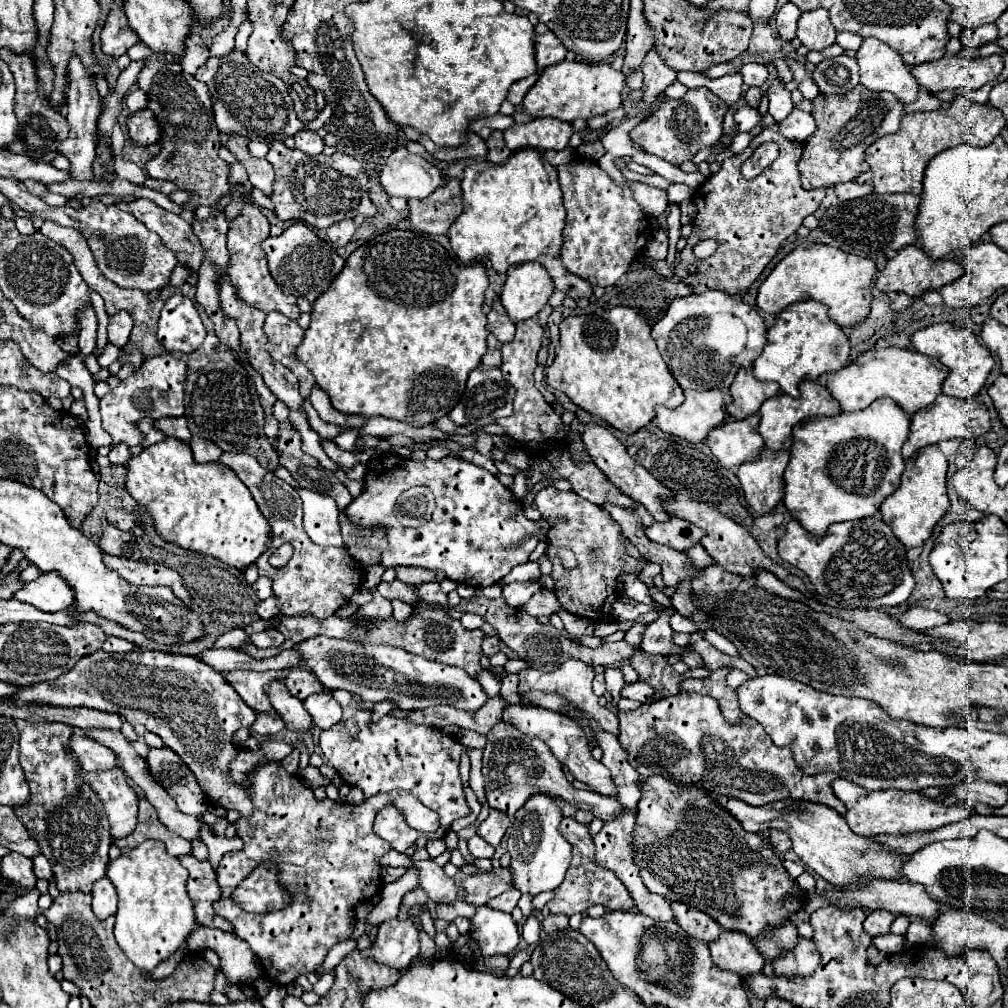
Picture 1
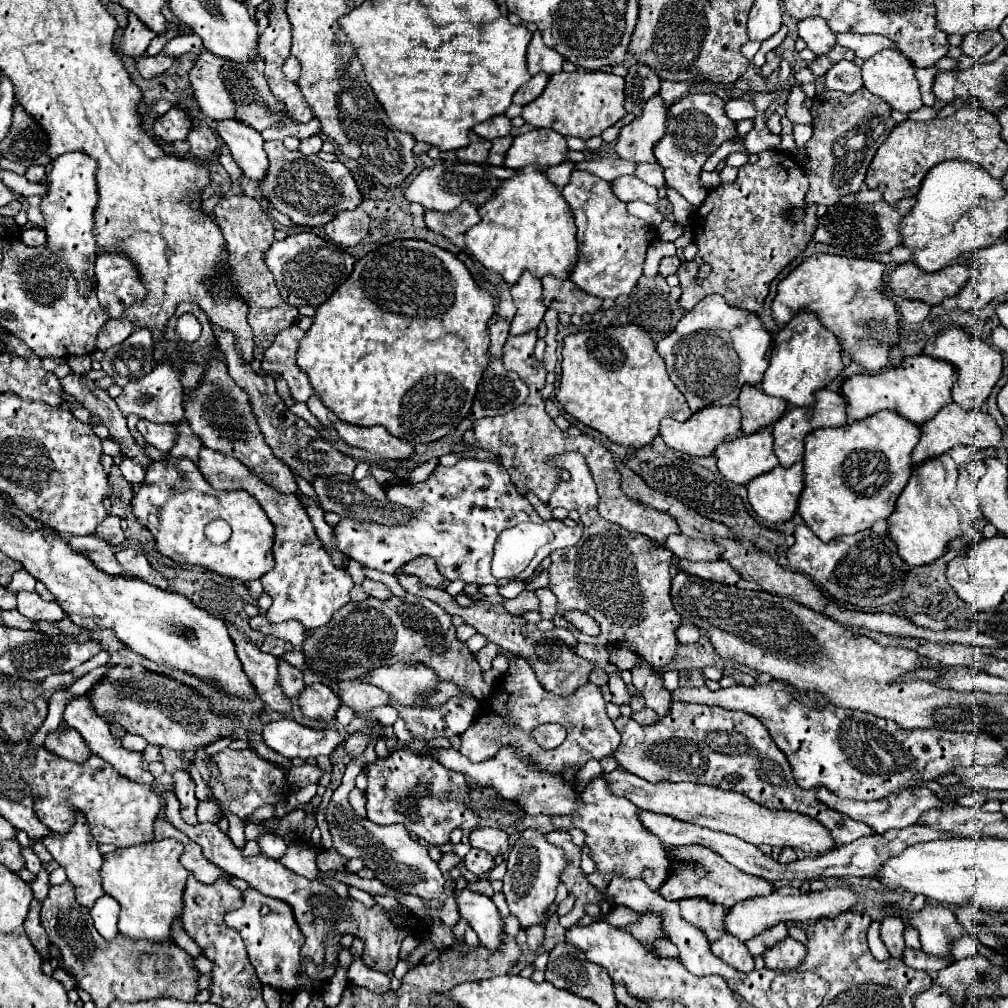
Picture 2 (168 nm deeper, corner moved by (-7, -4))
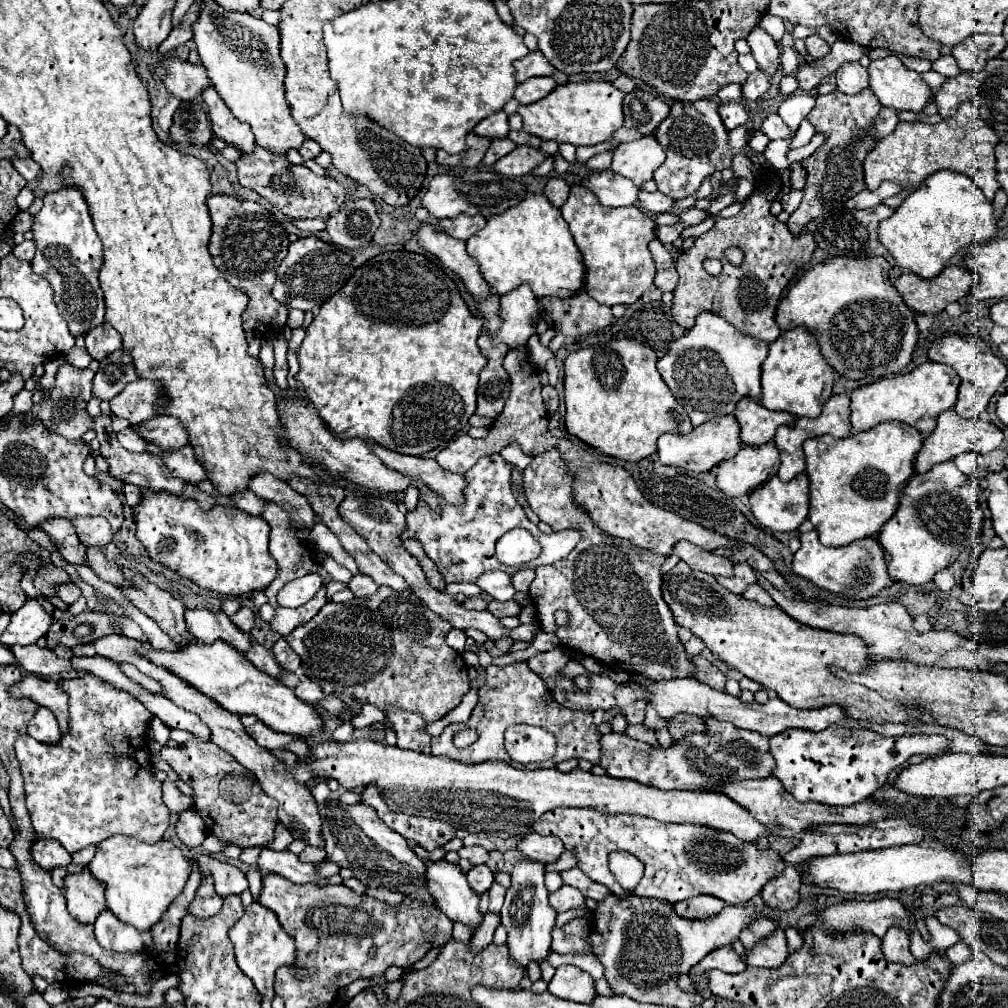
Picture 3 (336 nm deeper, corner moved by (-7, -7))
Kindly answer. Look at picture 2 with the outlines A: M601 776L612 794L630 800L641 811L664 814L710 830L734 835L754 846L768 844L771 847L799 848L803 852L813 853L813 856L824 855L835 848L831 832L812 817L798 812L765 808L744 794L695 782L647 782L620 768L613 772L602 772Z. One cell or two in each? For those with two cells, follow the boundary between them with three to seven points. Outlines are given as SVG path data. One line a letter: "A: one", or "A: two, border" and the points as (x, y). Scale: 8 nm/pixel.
A: one

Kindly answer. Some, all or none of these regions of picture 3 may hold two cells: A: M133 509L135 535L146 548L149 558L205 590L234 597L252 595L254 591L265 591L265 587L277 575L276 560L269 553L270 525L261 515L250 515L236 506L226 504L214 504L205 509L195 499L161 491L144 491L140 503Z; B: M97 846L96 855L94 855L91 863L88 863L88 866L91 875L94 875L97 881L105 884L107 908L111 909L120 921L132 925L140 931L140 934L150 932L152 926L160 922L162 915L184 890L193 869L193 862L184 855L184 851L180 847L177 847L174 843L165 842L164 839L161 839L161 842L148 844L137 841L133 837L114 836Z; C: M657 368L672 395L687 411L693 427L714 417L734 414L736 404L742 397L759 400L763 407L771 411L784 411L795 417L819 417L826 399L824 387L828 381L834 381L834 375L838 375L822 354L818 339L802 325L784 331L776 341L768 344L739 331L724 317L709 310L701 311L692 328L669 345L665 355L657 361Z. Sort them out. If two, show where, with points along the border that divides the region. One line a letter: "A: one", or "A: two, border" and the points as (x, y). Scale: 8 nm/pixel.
A: one
B: one
C: two, border (769, 344), (767, 355), (760, 366), (759, 399)

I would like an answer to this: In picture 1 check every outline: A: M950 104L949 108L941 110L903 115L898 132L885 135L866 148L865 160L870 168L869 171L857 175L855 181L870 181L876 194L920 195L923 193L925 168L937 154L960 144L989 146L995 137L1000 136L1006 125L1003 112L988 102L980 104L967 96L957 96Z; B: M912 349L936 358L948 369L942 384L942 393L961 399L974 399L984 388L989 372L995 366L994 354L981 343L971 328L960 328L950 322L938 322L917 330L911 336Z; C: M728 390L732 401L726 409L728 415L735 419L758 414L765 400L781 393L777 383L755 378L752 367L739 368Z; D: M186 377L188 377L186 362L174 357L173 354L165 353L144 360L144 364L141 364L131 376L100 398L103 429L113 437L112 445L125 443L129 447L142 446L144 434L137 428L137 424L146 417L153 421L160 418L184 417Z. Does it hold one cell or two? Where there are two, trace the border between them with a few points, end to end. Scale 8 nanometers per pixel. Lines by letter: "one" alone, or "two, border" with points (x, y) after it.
A: one
B: one
C: one
D: one

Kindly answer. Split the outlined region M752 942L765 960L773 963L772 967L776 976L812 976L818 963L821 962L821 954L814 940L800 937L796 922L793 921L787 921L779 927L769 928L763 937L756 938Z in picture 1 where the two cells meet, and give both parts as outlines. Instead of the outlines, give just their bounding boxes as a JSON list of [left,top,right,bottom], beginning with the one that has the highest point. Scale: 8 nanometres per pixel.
[[752,921,799,963],[772,937,821,976]]

